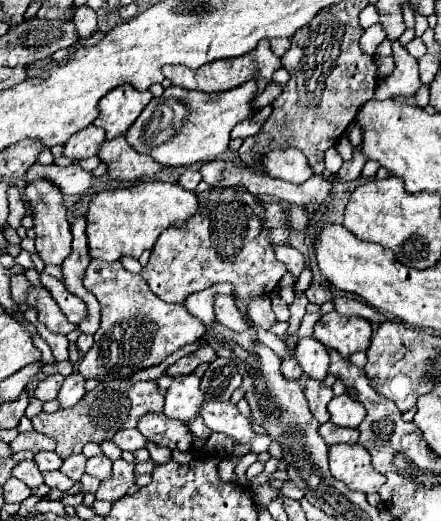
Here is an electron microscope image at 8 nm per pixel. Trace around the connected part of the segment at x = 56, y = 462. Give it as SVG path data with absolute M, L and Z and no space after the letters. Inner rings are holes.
M38 452L34 454L34 462L38 464L40 472L48 472L48 470L58 470L62 460L58 458L56 452Z

